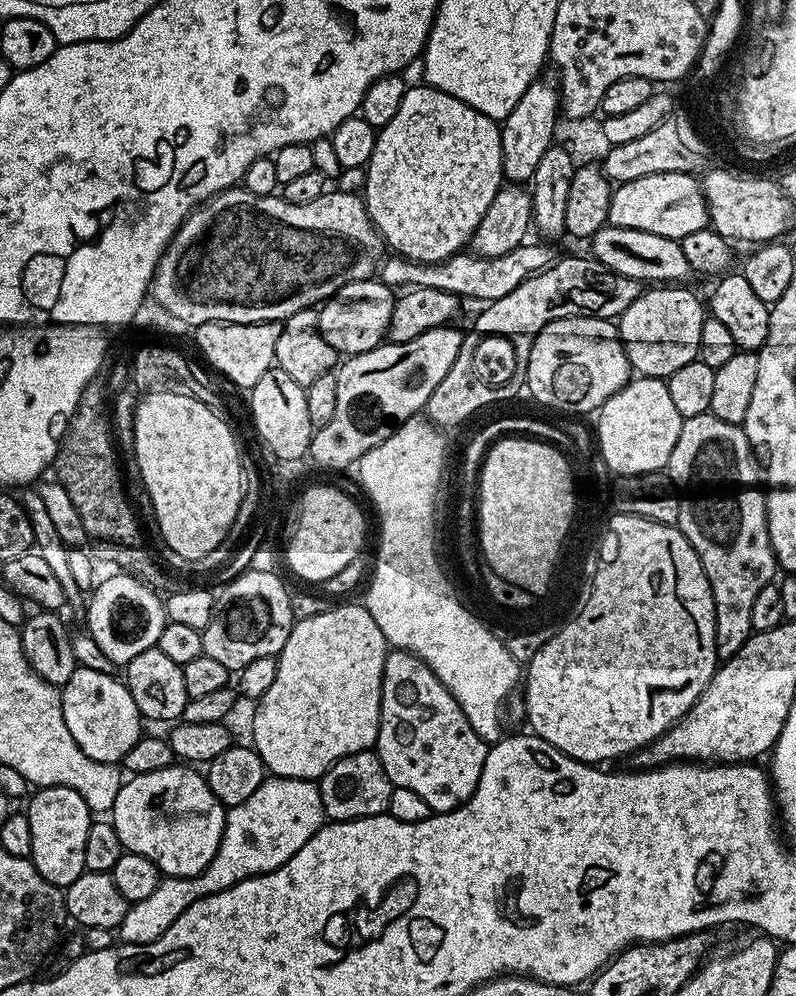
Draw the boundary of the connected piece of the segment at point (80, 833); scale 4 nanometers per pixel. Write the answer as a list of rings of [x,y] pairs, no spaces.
[[[40,788],[37,796],[33,795],[27,801],[26,815],[30,822],[30,842],[32,843],[31,861],[46,878],[46,882],[56,885],[63,890],[85,872],[86,862],[86,834],[90,830],[94,819],[93,813],[88,811],[86,802],[78,790],[69,788]]]

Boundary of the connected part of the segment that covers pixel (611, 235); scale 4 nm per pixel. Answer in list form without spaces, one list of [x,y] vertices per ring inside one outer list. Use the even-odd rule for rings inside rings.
[[[605,226],[591,237],[591,255],[602,266],[611,272],[622,274],[626,278],[634,278],[641,282],[684,282],[687,276],[693,275],[690,262],[686,262],[686,254],[682,254],[680,241],[671,240],[658,234],[650,234],[642,230],[614,228]]]

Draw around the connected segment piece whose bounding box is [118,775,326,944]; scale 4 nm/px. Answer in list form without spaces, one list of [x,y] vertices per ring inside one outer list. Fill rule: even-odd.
[[[269,775],[262,786],[258,786],[258,790],[246,798],[246,802],[227,809],[224,833],[210,866],[191,878],[161,879],[154,894],[129,907],[118,929],[119,939],[126,944],[154,942],[163,932],[170,930],[178,914],[194,906],[194,902],[232,888],[251,876],[265,876],[267,872],[282,866],[291,856],[298,854],[302,846],[306,846],[308,839],[321,828],[325,820],[317,781]]]

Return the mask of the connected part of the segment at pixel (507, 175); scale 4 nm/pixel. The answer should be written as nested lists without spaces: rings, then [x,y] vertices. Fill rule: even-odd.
[[[545,78],[533,80],[532,85],[518,98],[518,106],[510,110],[510,114],[500,124],[502,138],[502,166],[505,181],[523,185],[531,181],[534,170],[538,170],[538,162],[542,162],[542,154],[554,147],[552,140],[556,136],[556,115],[561,115],[560,90],[555,83]]]

